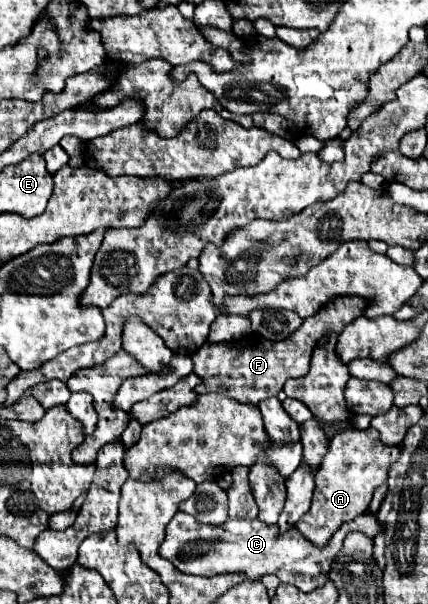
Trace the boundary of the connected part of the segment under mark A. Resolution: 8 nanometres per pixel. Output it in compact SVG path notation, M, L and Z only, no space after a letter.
M373 427L365 431L345 429L335 433L335 437L329 441L327 455L323 457L323 463L315 475L311 509L297 523L301 535L305 539L313 539L313 543L321 547L341 527L341 523L347 523L355 519L355 515L367 511L373 491L379 485L387 483L389 465L399 459L401 451L403 451L401 445L389 447L381 443L379 431L375 431Z

